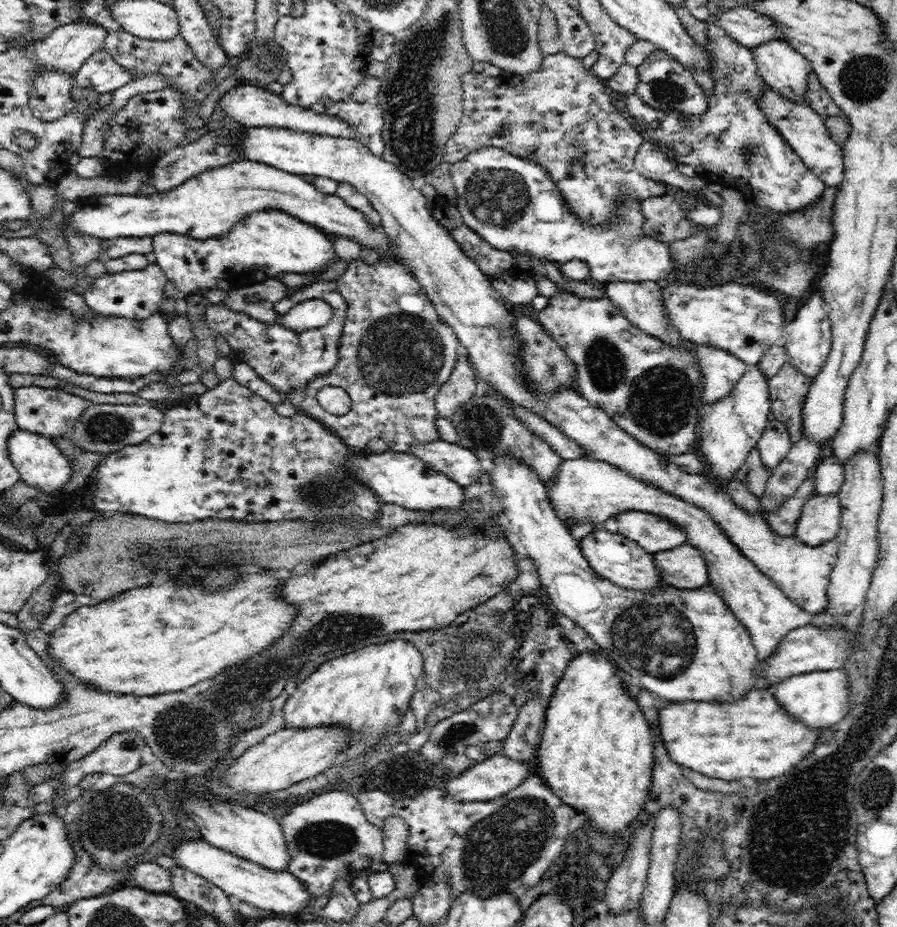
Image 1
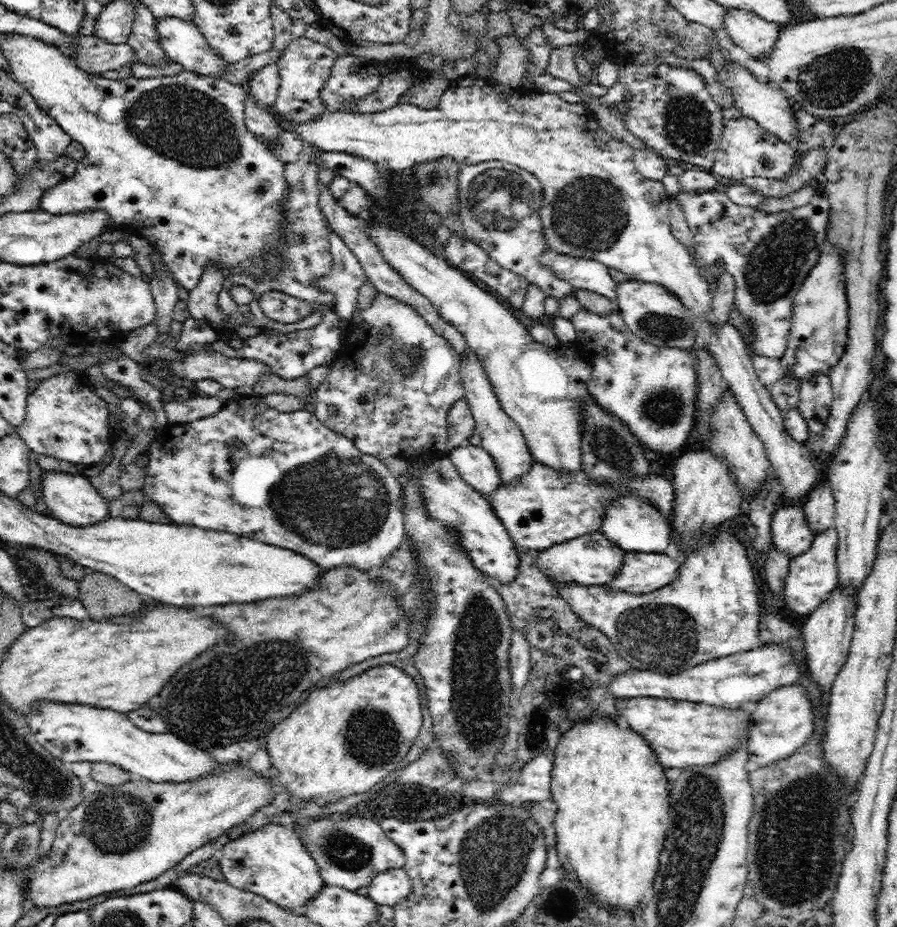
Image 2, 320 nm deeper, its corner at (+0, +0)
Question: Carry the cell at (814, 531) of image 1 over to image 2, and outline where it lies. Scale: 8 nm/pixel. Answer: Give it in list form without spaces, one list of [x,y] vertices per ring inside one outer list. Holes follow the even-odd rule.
[[[784,504],[777,508],[772,517],[771,529],[774,547],[790,559],[807,552],[816,536],[800,505]]]

